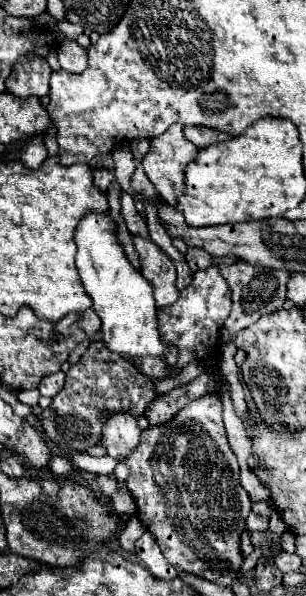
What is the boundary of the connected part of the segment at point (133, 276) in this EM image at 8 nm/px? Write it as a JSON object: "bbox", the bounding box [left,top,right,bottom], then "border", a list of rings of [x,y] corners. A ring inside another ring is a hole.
{"bbox":[76,214,180,378],"border":[[[88,214],[86,218],[82,218],[76,230],[76,246],[76,266],[86,288],[86,294],[94,302],[92,308],[102,320],[100,332],[104,346],[130,362],[134,362],[134,358],[146,356],[160,358],[166,364],[164,378],[176,378],[180,374],[180,370],[174,370],[178,362],[178,350],[162,342],[158,332],[158,316],[152,288],[146,282],[146,278],[132,268],[124,250],[120,248],[120,242],[116,238],[116,224],[110,218],[110,214]]]}

